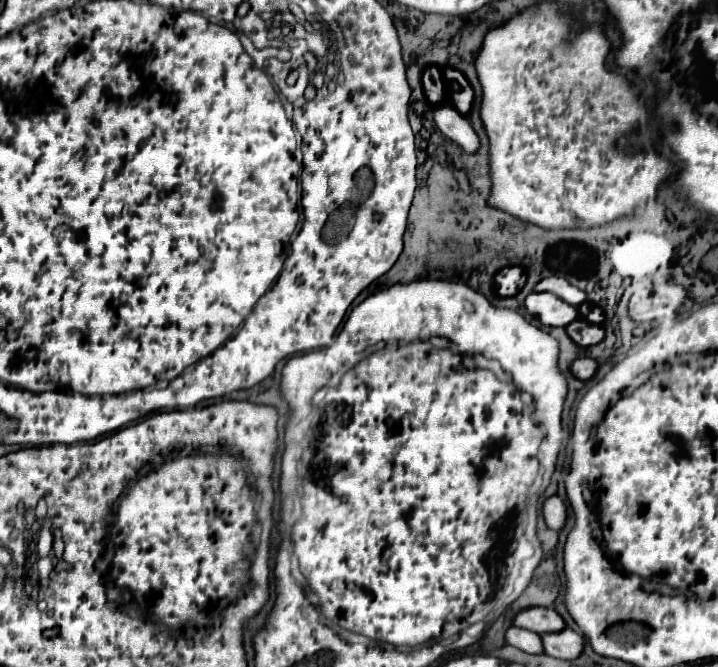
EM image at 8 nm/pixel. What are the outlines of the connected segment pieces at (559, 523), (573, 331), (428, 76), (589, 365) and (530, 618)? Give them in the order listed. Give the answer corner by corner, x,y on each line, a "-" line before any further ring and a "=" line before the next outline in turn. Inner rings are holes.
552,496
544,502
544,518
546,518
546,524
548,528
560,532
564,526
566,526
566,520
568,520
568,508
566,508
566,502
558,496
=
584,318
572,322
566,326
566,332
568,336
578,344
578,346
594,346
598,342
604,340
604,328
600,324
590,324
590,322
584,322
=
430,66
422,76
424,92
432,106
440,106
444,102
444,82
442,82
442,70
436,66
=
578,358
572,362
572,374
578,380
590,380
598,370
598,362
594,358
=
528,608
514,618
514,626
532,630
536,634
552,634
564,630
566,622
554,608

